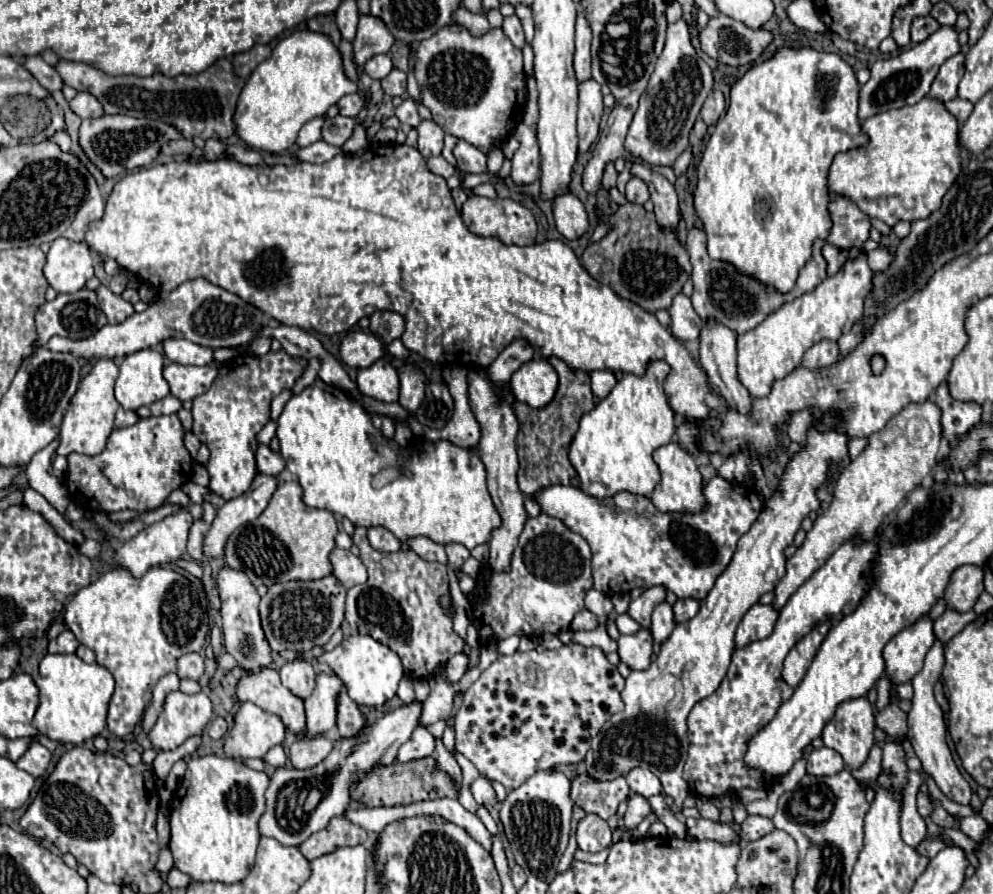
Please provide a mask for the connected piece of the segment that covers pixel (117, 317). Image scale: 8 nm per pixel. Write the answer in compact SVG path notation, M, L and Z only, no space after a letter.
M100 285L100 289L98 289L98 301L100 301L102 311L106 313L110 325L118 325L120 321L126 321L126 319L134 313L132 303L124 301L120 295L114 295L114 293L112 293L108 287L104 287L104 285Z

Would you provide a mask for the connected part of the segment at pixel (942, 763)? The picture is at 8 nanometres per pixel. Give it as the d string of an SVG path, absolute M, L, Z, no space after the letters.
M940 639L934 641L932 649L928 651L926 659L924 659L924 667L920 673L916 673L916 677L912 679L912 687L914 687L914 697L912 697L912 709L908 713L908 739L922 763L922 769L926 775L930 775L936 785L940 787L940 791L950 799L956 801L960 805L970 805L970 785L968 781L962 777L962 773L958 771L954 757L950 753L950 747L946 743L946 721L944 721L944 713L940 709L940 705L934 699L932 687L934 683L940 679L942 667L944 667L944 643Z

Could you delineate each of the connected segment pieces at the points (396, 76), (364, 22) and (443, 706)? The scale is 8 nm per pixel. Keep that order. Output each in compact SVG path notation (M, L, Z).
M392 69L388 77L382 79L382 89L386 95L402 95L406 91L406 73L400 69Z
M372 15L360 17L358 33L352 43L354 45L354 63L362 67L374 55L388 53L392 43L394 43L394 37L390 35L386 25L378 17L372 17Z
M444 669L436 671L430 679L430 695L428 699L422 703L422 715L420 715L420 725L428 727L440 719L446 719L452 711L452 697L454 693L460 689L460 685L450 685L444 679Z

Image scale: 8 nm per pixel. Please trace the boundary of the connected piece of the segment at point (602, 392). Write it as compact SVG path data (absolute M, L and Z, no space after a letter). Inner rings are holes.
M592 371L590 379L592 379L592 393L598 399L604 399L616 385L616 375L610 371Z

